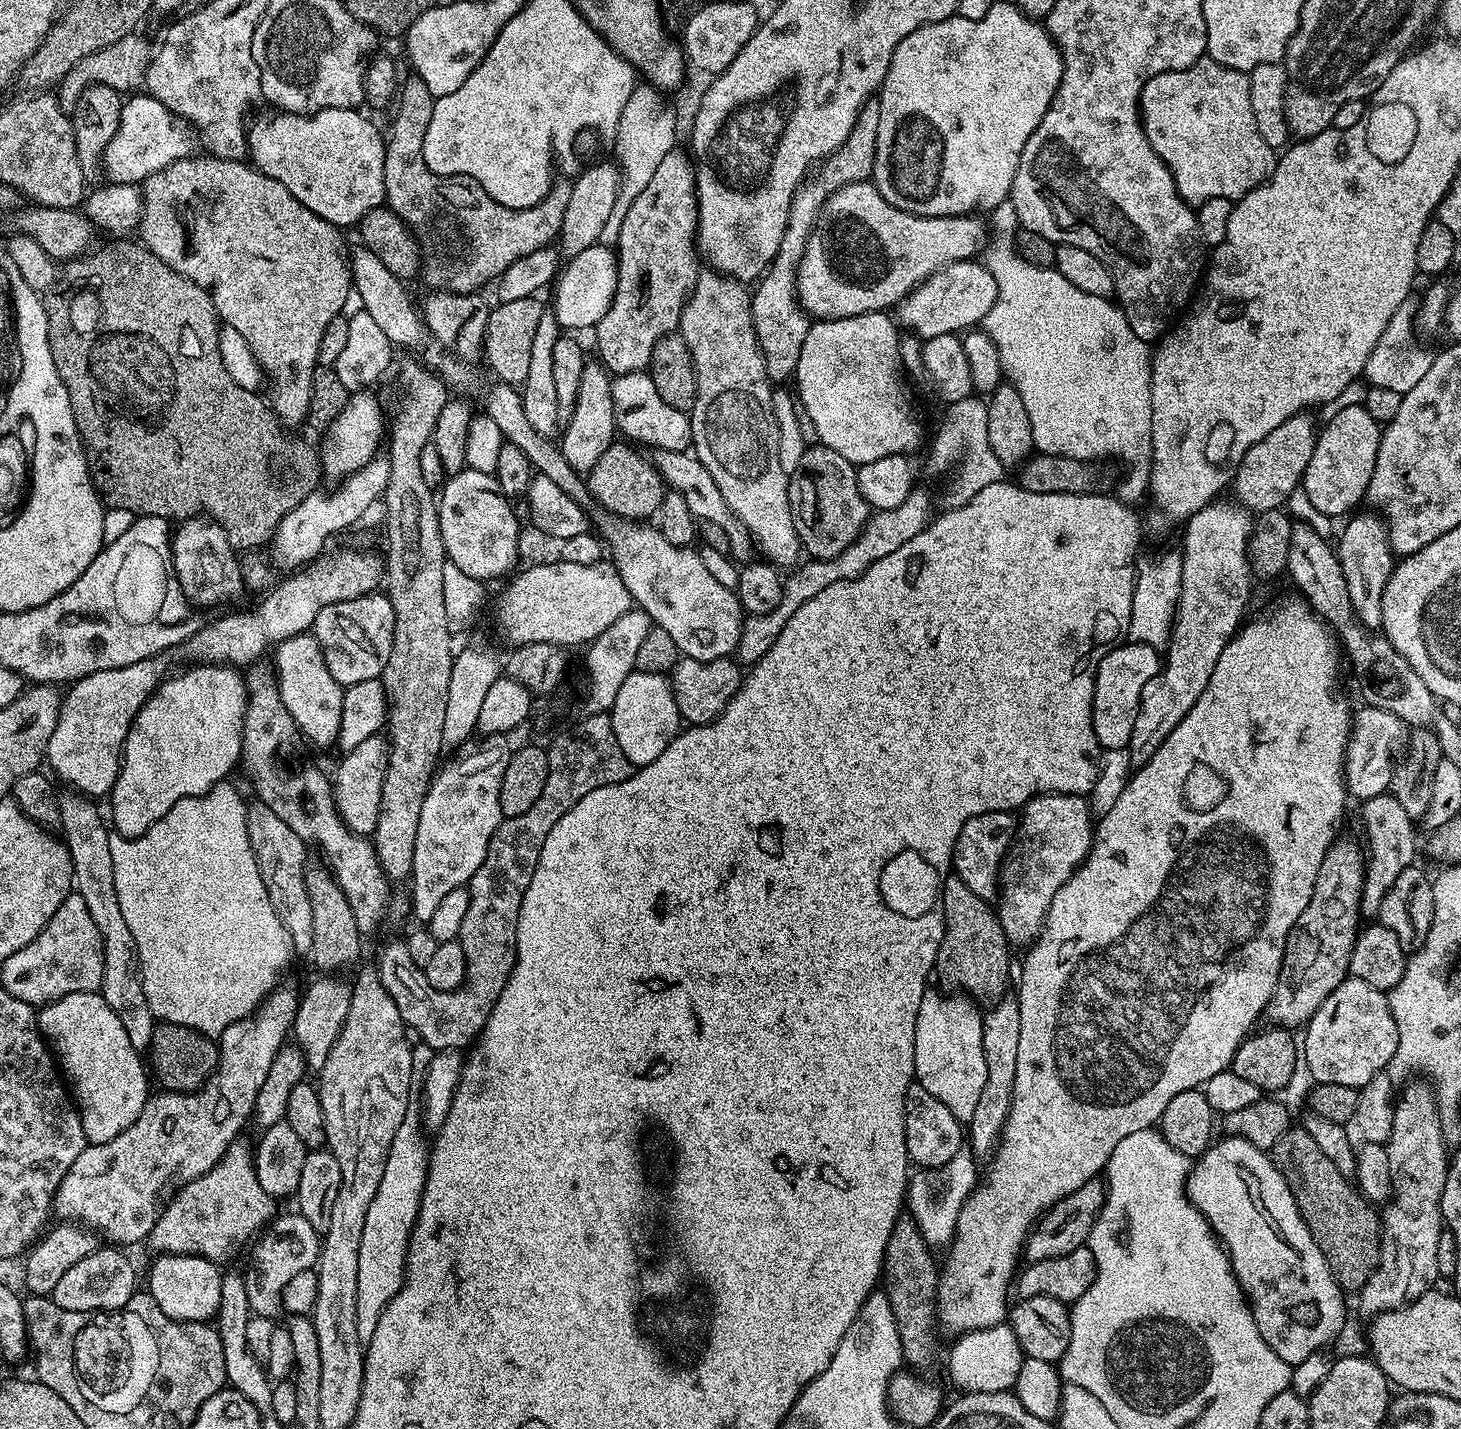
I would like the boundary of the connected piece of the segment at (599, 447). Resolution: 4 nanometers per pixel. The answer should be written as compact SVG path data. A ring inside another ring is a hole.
M599 362L585 363L582 370L582 383L578 386L576 404L570 410L569 418L559 437L558 451L581 474L588 473L606 450L612 447L618 436L614 402L612 401L612 376L607 368ZM616 436L616 437L615 437Z

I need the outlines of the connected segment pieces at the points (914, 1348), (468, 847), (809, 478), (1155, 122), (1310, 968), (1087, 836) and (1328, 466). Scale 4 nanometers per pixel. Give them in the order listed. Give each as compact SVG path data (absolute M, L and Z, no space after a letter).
M904 1218L897 1222L890 1234L890 1242L886 1242L886 1250L884 1251L882 1291L887 1296L890 1302L890 1310L894 1314L898 1338L904 1351L903 1363L912 1370L919 1369L919 1364L930 1363L936 1356L936 1328L938 1329L936 1282L938 1279L938 1266L932 1262L928 1252L930 1252L929 1245L924 1243L922 1234L916 1226L916 1221L911 1218Z
M504 742L484 743L488 744L474 749L469 756L464 756L461 760L452 760L448 765L445 763L432 777L432 785L428 787L428 793L422 802L418 834L414 838L414 862L410 877L410 885L412 884L410 912L411 915L413 912L420 922L434 918L434 910L438 910L438 904L442 902L442 898L446 898L446 894L450 894L450 890L458 890L467 885L472 875L478 870L478 866L482 866L490 842L500 825L502 774L508 765L510 748L500 744Z
M823 446L805 447L798 470L790 473L788 497L803 551L814 560L838 558L868 524L870 505L858 490L857 465Z
M1210 59L1186 70L1163 72L1146 86L1140 95L1140 124L1150 146L1162 158L1176 183L1176 193L1189 206L1198 206L1210 198L1226 198L1233 202L1264 184L1276 169L1277 153L1258 134L1254 110L1250 110L1250 82L1247 72L1230 70Z
M1343 838L1333 840L1318 870L1310 906L1302 910L1288 936L1276 989L1263 1010L1263 1015L1269 1016L1273 1025L1289 1030L1307 1025L1318 1006L1322 1006L1322 1002L1338 990L1340 983L1349 979L1350 956L1362 928L1360 899L1364 889L1364 866L1365 861L1361 853L1360 856L1356 853L1354 841Z
M1049 794L1036 796L1024 805L1018 816L1018 843L1005 859L998 881L998 919L1009 945L1016 947L1017 944L1024 950L1035 944L1044 929L1046 914L1050 910L1050 902L1054 902L1054 894L1058 894L1058 890L1066 886L1066 882L1076 873L1080 863L1088 857L1093 835L1094 813L1085 797Z
M1363 404L1339 411L1319 429L1314 454L1310 454L1310 466L1306 466L1302 481L1302 492L1308 495L1314 511L1321 512L1324 516L1340 516L1343 512L1351 513L1357 507L1355 504L1365 499L1368 483L1374 474L1374 462L1378 458L1381 431L1381 425L1370 418Z

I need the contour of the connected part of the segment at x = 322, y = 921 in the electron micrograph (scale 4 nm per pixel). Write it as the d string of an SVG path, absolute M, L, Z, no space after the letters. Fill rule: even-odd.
M309 867L304 874L306 888L310 894L310 910L314 917L310 959L324 971L321 973L336 974L339 968L348 968L359 958L362 934L358 930L358 922L354 922L350 902L346 902L346 894L342 894L342 890L336 885L336 877L327 867L319 867Z

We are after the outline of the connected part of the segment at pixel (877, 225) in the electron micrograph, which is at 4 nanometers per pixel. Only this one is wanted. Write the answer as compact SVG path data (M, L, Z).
M871 182L846 186L830 196L824 203L824 209L821 210L820 217L816 219L810 238L806 242L806 254L802 254L802 262L798 266L798 274L796 275L796 294L800 298L800 304L809 317L816 320L854 318L858 314L866 314L867 312L895 309L896 305L901 300L905 300L930 274L934 274L939 268L944 268L949 262L973 259L987 245L990 239L990 228L985 222L984 225L978 217L979 215L976 214L967 216L915 216L912 212L898 210L898 206L890 206L890 202L886 202L886 198L882 198L882 194L877 190L876 185Z

